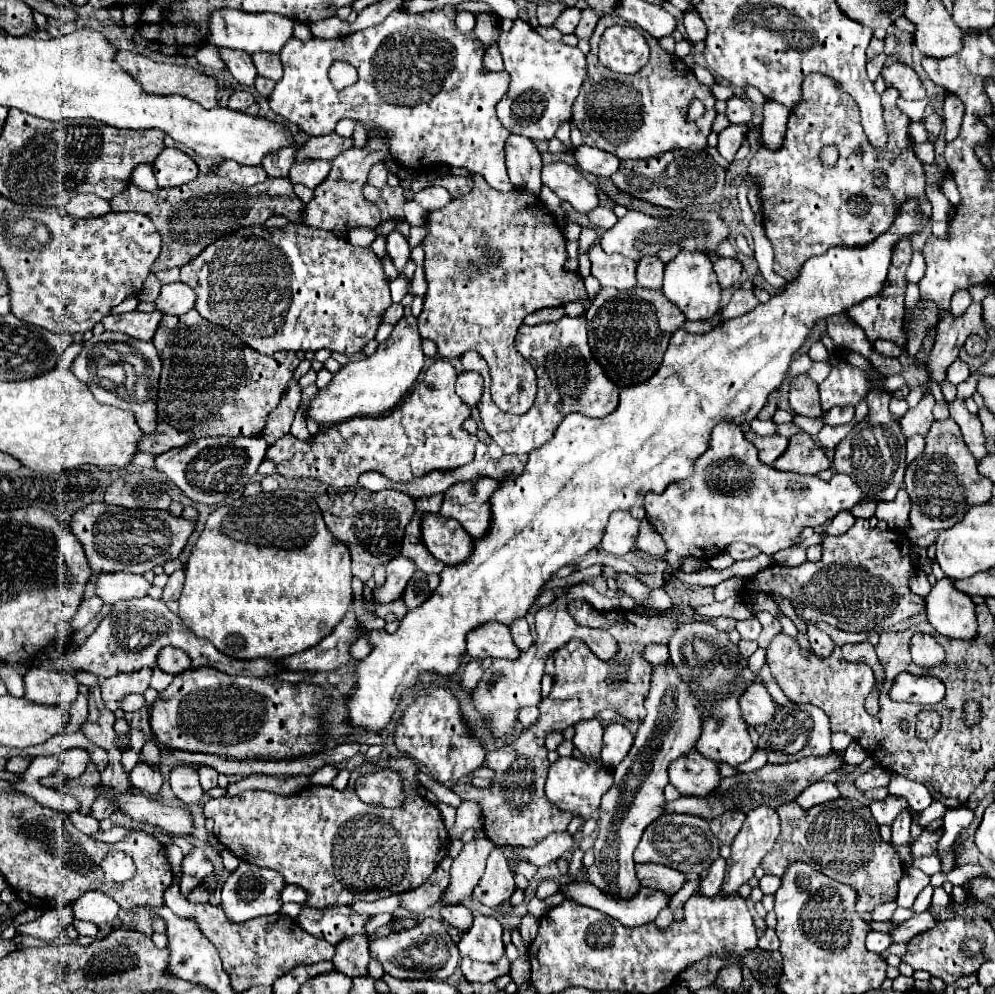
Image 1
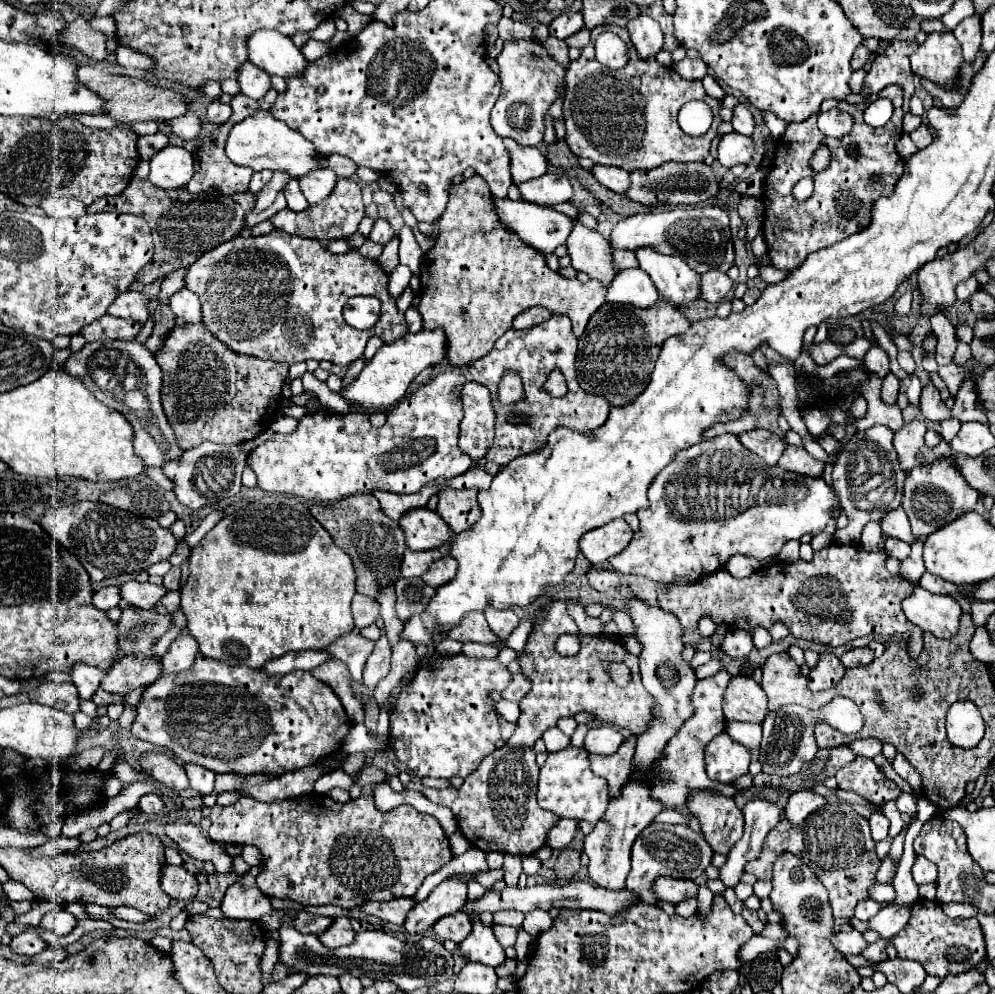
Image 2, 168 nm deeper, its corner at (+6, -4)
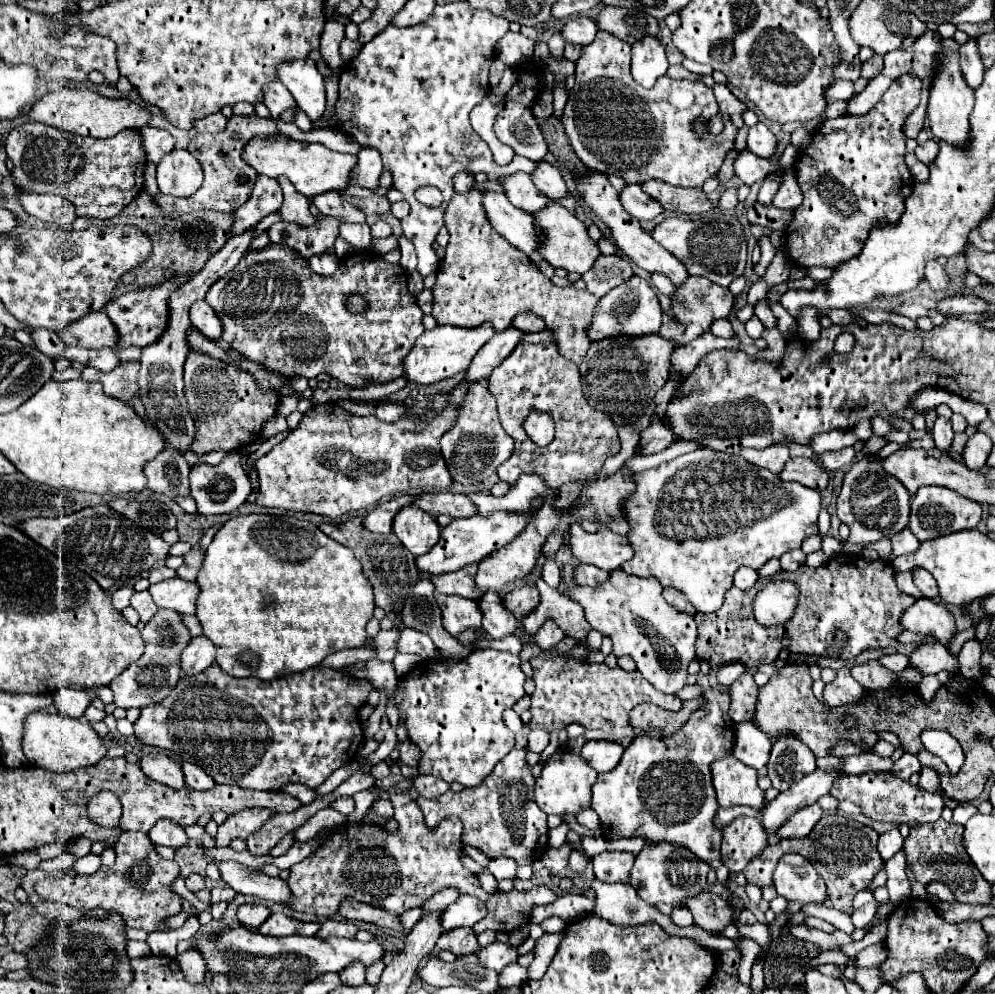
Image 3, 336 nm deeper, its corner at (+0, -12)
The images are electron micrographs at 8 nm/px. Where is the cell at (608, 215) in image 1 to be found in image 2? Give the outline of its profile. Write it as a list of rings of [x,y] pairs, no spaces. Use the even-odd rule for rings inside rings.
[[[494,198],[494,204],[496,204],[496,212],[500,216],[500,220],[512,230],[516,232],[526,244],[532,244],[536,250],[544,252],[544,254],[550,254],[554,252],[558,246],[562,246],[568,238],[568,234],[572,232],[572,226],[574,226],[574,218],[566,216],[566,214],[560,214],[552,208],[546,208],[546,206],[536,206],[536,204],[530,204],[530,202],[514,202],[514,200],[496,200]]]

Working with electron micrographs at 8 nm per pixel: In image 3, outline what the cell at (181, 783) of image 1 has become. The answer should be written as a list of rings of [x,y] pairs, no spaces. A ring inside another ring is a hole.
[[[160,752],[146,754],[140,760],[140,768],[154,782],[166,784],[170,788],[184,788],[184,776],[182,776],[180,764],[166,754],[160,754]]]

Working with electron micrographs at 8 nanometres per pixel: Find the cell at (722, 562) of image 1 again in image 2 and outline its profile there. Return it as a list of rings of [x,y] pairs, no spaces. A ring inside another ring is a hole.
[[[832,542],[820,552],[814,552],[810,562],[774,562],[746,578],[734,578],[726,568],[720,568],[692,586],[660,590],[658,606],[664,612],[672,612],[690,630],[698,626],[702,614],[710,614],[716,624],[724,620],[730,628],[748,632],[756,626],[770,628],[780,620],[796,638],[816,640],[828,646],[840,646],[854,638],[876,634],[904,634],[912,644],[922,644],[922,630],[902,612],[902,600],[912,596],[912,586],[888,574],[886,558],[886,552],[866,552],[858,544]]]

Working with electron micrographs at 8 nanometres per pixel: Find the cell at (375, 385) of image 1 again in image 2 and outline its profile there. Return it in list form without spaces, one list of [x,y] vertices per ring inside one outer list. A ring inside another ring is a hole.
[[[422,330],[422,332],[416,332],[416,334],[408,332],[408,334],[406,334],[404,338],[400,338],[400,340],[382,344],[382,348],[374,354],[374,358],[364,366],[364,370],[360,372],[360,376],[358,376],[352,384],[348,384],[348,386],[344,386],[344,388],[340,390],[340,396],[342,396],[350,406],[358,406],[358,408],[362,408],[364,412],[386,412],[386,410],[390,410],[392,406],[396,406],[396,404],[406,396],[406,390],[408,390],[410,382],[412,382],[426,366],[430,366],[430,364],[440,364],[442,360],[444,360],[444,332],[440,332],[440,330]]]

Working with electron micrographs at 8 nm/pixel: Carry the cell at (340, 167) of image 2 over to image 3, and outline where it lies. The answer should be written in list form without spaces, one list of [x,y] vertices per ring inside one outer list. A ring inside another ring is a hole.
[[[360,148],[358,166],[352,172],[352,184],[376,190],[382,168],[384,168],[382,158],[380,158],[380,152],[376,148]]]

